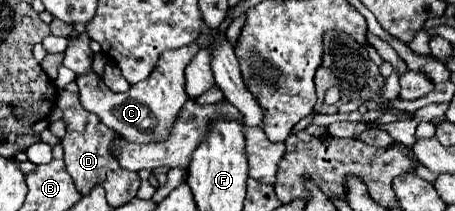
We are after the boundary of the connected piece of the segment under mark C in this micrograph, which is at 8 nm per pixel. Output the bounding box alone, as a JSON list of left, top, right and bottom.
[75,43,201,143]

